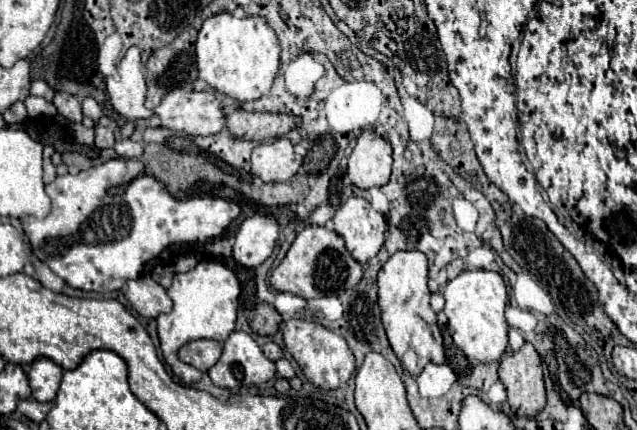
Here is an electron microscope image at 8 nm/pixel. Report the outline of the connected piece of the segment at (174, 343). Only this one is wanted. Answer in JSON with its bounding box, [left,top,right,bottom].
[156,261,240,385]

